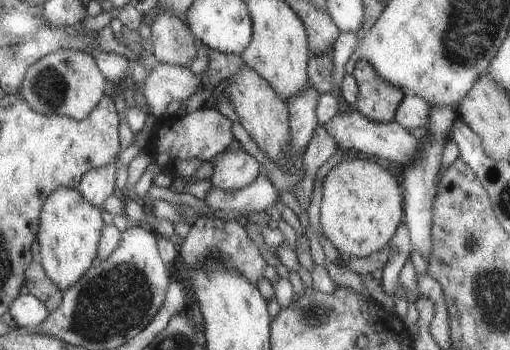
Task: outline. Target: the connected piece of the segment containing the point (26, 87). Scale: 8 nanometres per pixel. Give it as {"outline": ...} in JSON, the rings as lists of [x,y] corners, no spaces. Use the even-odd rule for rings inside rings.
{"outline":[[[57,48],[31,65],[19,94],[37,113],[55,113],[79,121],[95,109],[107,94],[108,87],[108,80],[97,67],[93,56],[81,50]]]}

